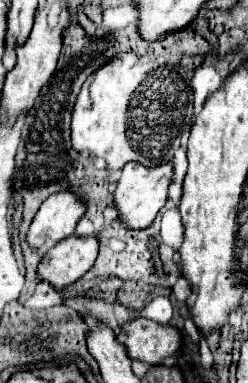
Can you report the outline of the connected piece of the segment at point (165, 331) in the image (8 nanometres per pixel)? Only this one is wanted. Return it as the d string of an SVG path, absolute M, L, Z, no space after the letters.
M134 317L122 325L116 337L128 351L130 359L148 365L160 365L164 357L180 349L180 333L170 325L158 325L146 317Z

